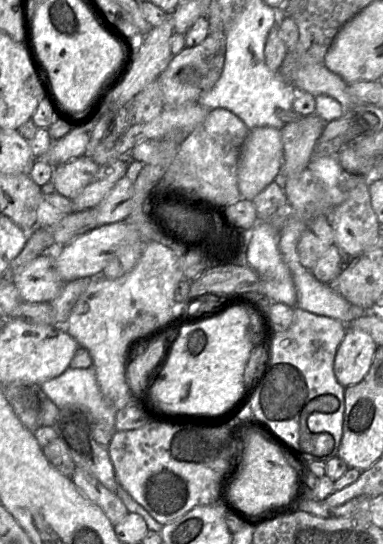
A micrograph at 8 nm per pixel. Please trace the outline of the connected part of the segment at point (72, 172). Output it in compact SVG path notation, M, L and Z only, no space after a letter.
M82 155L54 166L51 182L56 192L72 200L93 180L98 170L99 166L90 157Z

